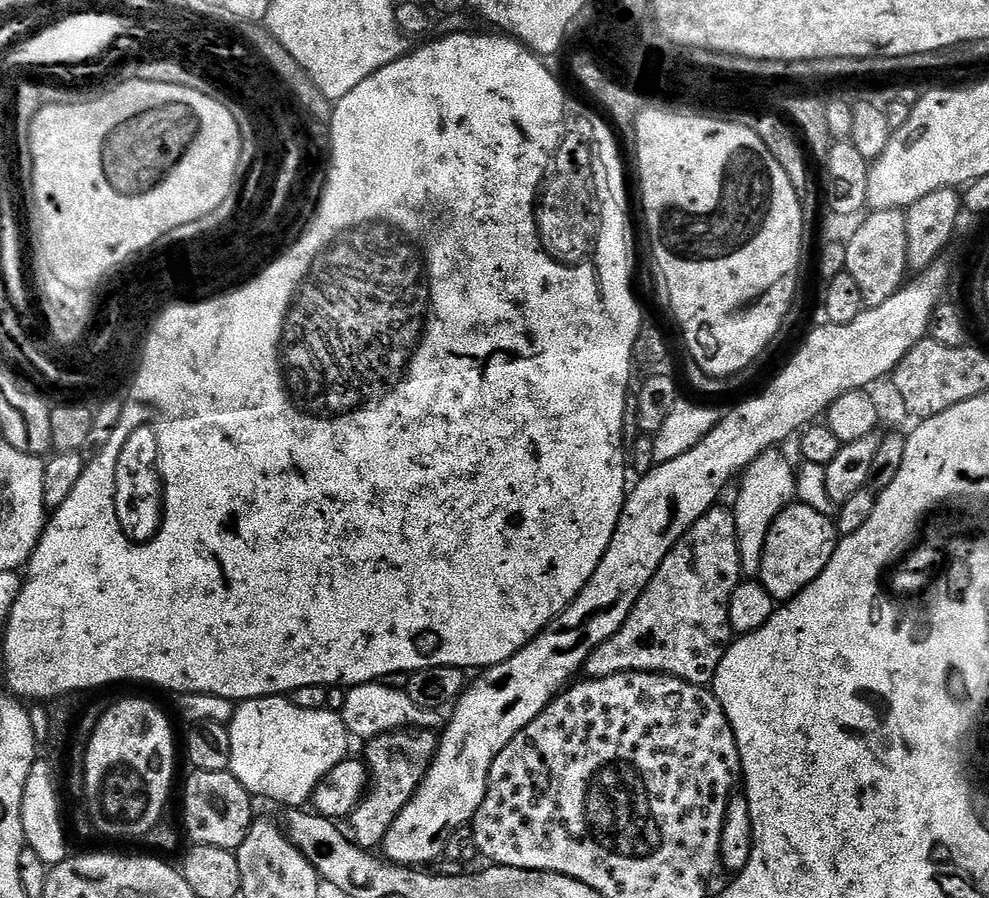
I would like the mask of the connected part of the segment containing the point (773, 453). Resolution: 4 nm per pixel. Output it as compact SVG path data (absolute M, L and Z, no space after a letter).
M769 450L761 453L752 464L749 464L739 477L740 493L736 496L736 545L740 551L740 566L745 573L759 573L760 555L764 552L764 538L769 526L784 510L793 503L797 495L796 471L780 450Z

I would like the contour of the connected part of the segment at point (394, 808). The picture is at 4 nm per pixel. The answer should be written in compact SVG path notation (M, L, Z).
M395 732L383 734L368 744L370 756L367 764L372 768L373 779L385 788L377 794L376 804L368 796L353 807L355 809L352 814L349 813L348 819L354 829L356 826L374 828L374 840L381 843L385 836L394 831L394 824L418 798L426 778L435 769L436 761L439 761L440 752L443 752L444 744L432 735L430 732Z

